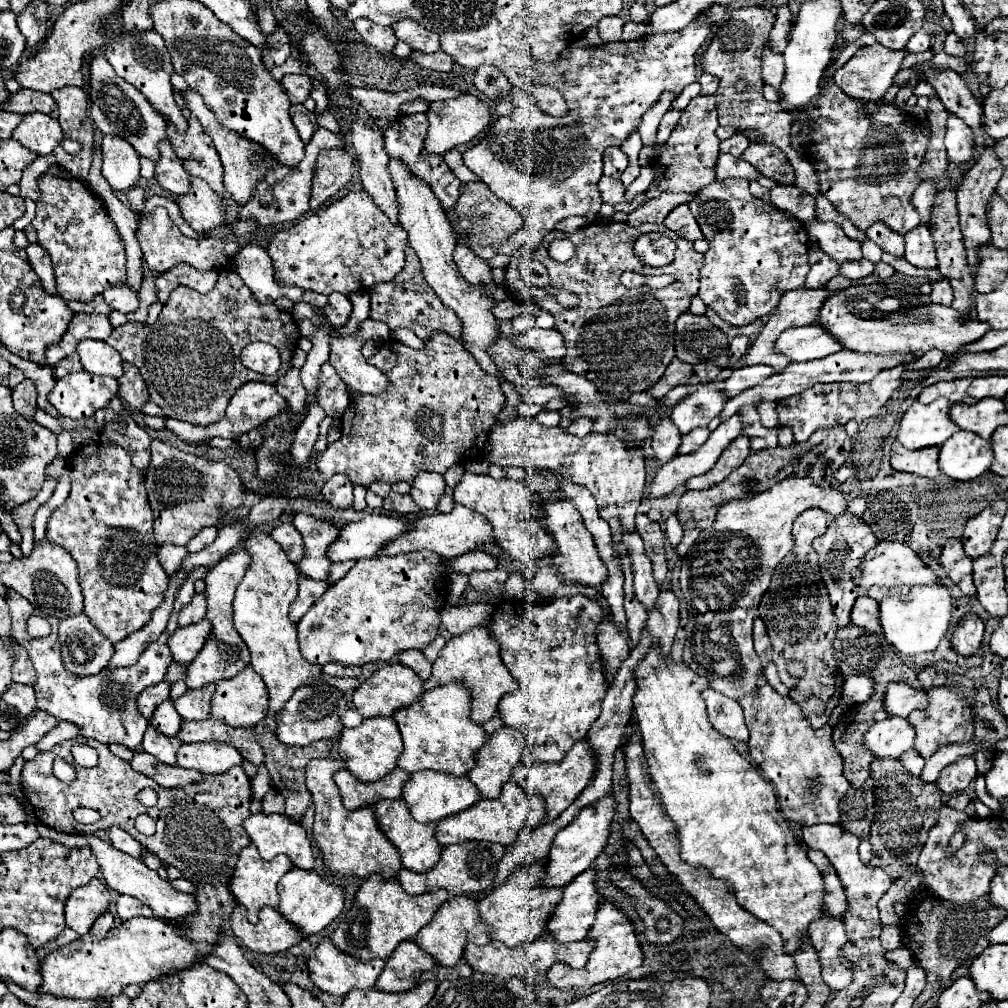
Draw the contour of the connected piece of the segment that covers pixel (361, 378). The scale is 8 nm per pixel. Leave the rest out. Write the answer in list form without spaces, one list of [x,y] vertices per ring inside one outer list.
[[[372,318],[364,320],[360,326],[358,326],[358,332],[352,334],[352,336],[336,336],[330,332],[330,358],[328,362],[334,366],[334,370],[338,372],[338,376],[348,384],[348,388],[356,390],[356,392],[362,392],[362,394],[374,394],[374,392],[384,392],[384,388],[388,386],[388,378],[378,370],[378,368],[372,368],[366,364],[366,358],[360,354],[364,342],[370,337],[381,337],[381,339],[388,340],[389,328],[386,324],[380,324]]]

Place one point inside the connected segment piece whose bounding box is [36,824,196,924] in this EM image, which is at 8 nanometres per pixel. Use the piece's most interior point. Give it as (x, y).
(127, 875)

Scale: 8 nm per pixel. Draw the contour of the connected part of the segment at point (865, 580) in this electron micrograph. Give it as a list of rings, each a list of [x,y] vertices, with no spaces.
[[[878,542],[872,550],[866,552],[866,556],[862,558],[860,566],[856,570],[850,572],[854,584],[866,592],[872,586],[898,586],[898,584],[906,584],[906,586],[932,586],[936,584],[936,574],[932,572],[930,566],[926,566],[914,552],[910,546],[900,544],[900,542]]]

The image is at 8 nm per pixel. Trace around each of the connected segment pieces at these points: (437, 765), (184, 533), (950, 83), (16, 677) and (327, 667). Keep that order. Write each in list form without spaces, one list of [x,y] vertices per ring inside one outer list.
[[[448,684],[424,692],[416,702],[396,710],[392,718],[404,740],[398,768],[404,768],[410,774],[418,770],[436,770],[448,776],[464,776],[474,764],[474,752],[488,740],[482,726],[476,726],[470,720],[470,696],[462,684]]]
[[[152,440],[152,462],[146,472],[146,492],[154,512],[154,538],[158,544],[186,544],[202,528],[218,526],[218,520],[244,504],[246,490],[238,474],[226,462],[186,454],[162,440]]]
[[[932,60],[918,64],[918,70],[922,74],[922,78],[936,90],[938,98],[946,104],[946,108],[962,118],[974,132],[976,136],[976,152],[974,156],[980,152],[980,148],[984,146],[984,130],[982,130],[982,104],[980,100],[968,90],[966,82],[962,80],[962,76],[950,68],[938,70]]]
[[[18,644],[14,648],[16,648],[18,654],[16,654],[16,660],[14,660],[14,666],[12,666],[12,680],[18,682],[18,684],[34,686],[36,684],[36,670],[34,670],[32,662],[28,660],[28,654]]]
[[[336,662],[324,664],[322,670],[324,670],[324,674],[336,676],[336,678],[358,678],[360,676],[360,668],[358,666],[342,666],[342,664],[336,664]]]

